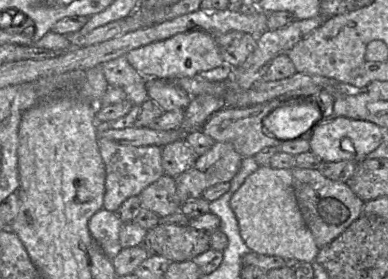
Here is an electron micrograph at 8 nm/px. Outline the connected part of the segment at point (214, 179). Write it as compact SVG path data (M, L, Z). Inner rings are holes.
M215 142L194 166L175 177L176 190L182 204L202 198L204 190L219 184L230 183L238 173L243 156L228 142Z

